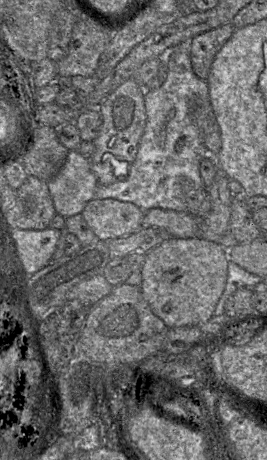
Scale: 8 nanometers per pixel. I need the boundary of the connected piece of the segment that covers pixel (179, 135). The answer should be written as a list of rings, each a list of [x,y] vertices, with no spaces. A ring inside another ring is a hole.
[[[189,42],[180,43],[173,48],[166,55],[166,65],[168,75],[164,83],[157,89],[144,89],[146,124],[127,177],[107,186],[97,183],[94,199],[113,198],[131,202],[143,211],[160,208],[188,212],[187,194],[205,187],[200,176],[199,165],[201,160],[210,154],[203,143],[199,128],[192,121],[192,108],[194,108],[195,99],[201,99],[202,102],[210,101],[208,84],[205,80],[198,78],[192,69]]]

